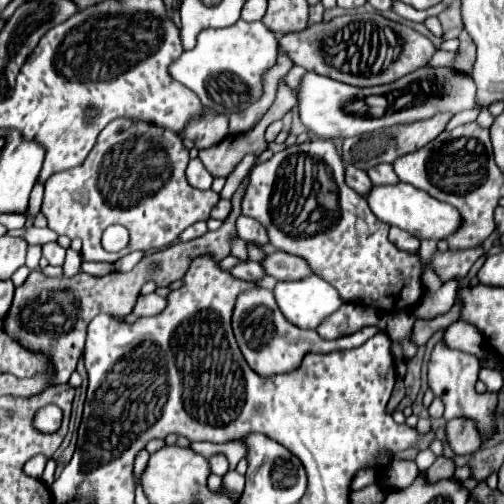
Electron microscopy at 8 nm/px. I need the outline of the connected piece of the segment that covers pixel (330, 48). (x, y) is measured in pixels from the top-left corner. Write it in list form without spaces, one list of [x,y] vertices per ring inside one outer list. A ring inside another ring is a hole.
[[[379,12],[345,14],[331,22],[309,26],[307,30],[279,36],[279,48],[291,56],[297,66],[351,86],[379,86],[427,66],[437,52],[435,44],[413,28],[393,22]]]

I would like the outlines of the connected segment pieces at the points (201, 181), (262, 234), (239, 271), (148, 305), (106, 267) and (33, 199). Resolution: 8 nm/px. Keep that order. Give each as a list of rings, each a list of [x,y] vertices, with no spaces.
[[[193,158],[187,166],[187,180],[191,186],[195,186],[199,190],[209,190],[213,176],[207,172],[207,168],[203,166],[203,162],[199,158]]]
[[[239,216],[237,218],[237,234],[239,234],[239,238],[241,240],[245,240],[245,242],[257,242],[257,244],[267,244],[269,240],[267,240],[267,232],[265,232],[265,228],[261,226],[261,222],[257,222],[257,220],[253,220],[253,218],[249,218],[249,216]]]
[[[241,262],[241,264],[237,264],[235,268],[231,268],[229,272],[231,272],[233,276],[237,276],[237,278],[251,280],[251,282],[257,282],[257,280],[261,280],[261,278],[267,276],[265,268],[263,268],[259,262]]]
[[[147,294],[147,296],[139,296],[137,304],[133,308],[133,316],[155,316],[165,308],[165,298],[157,296],[157,294]]]
[[[83,262],[81,264],[81,270],[83,272],[91,274],[92,276],[105,276],[114,272],[115,268],[113,264],[102,262]]]
[[[37,181],[30,194],[28,214],[26,216],[26,223],[24,226],[25,228],[30,228],[33,226],[33,219],[41,209],[43,193],[44,184]]]

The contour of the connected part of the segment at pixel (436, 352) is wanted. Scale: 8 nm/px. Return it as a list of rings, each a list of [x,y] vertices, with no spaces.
[[[439,340],[431,352],[429,360],[429,386],[439,396],[445,404],[445,418],[457,418],[457,416],[469,416],[477,420],[479,432],[485,436],[493,430],[493,410],[497,406],[497,396],[495,394],[477,394],[475,392],[475,382],[481,366],[479,360],[473,354],[453,350],[445,344],[445,340]]]

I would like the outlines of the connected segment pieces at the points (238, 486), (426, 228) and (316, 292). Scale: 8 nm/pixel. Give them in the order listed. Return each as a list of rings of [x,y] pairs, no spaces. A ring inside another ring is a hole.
[[[229,472],[223,476],[223,490],[233,492],[233,494],[241,494],[243,492],[243,476],[237,472]]]
[[[399,182],[393,186],[375,186],[369,194],[369,208],[385,224],[407,230],[419,240],[427,240],[427,238],[445,240],[447,236],[451,236],[461,228],[461,214],[457,208],[447,206],[445,202],[429,196],[425,190],[419,190],[405,182]]]
[[[309,276],[297,282],[277,282],[273,294],[283,316],[291,324],[309,330],[315,330],[345,304],[339,292],[319,276]]]

